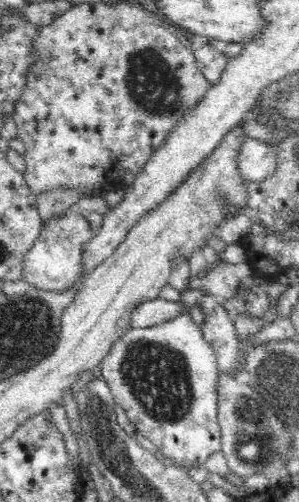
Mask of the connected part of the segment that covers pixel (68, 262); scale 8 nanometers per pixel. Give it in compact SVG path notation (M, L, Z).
M65 213L46 221L38 239L24 257L24 279L32 284L32 288L43 291L64 292L74 288L83 279L83 250L94 234L84 213Z

